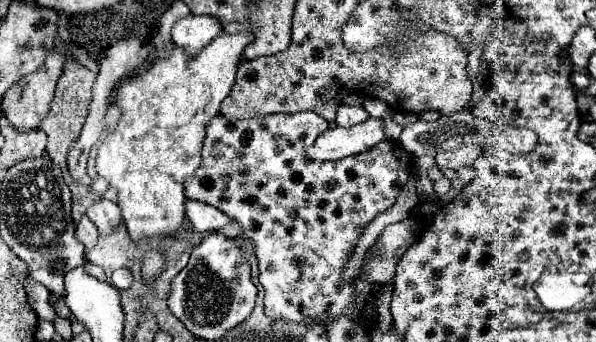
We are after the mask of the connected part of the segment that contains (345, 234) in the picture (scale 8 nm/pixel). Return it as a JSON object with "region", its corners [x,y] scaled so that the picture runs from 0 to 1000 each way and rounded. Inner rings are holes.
{"region":[[[530,327],[497,333],[453,333],[450,345],[423,345],[403,357],[383,357],[376,339],[362,339],[346,374],[346,409],[339,427],[339,480],[322,520],[315,520],[312,579],[352,596],[389,643],[406,655],[409,696],[430,719],[430,754],[436,784],[436,830],[446,848],[443,918],[453,930],[477,930],[497,947],[534,942],[550,953],[570,924],[591,918],[597,871],[594,825],[577,825],[574,795],[594,743],[604,667],[614,661],[614,637],[628,637],[664,591],[668,561],[691,515],[691,456],[668,433],[668,421],[644,409],[607,450],[530,474],[513,462],[513,427],[544,386],[550,357]]]}

